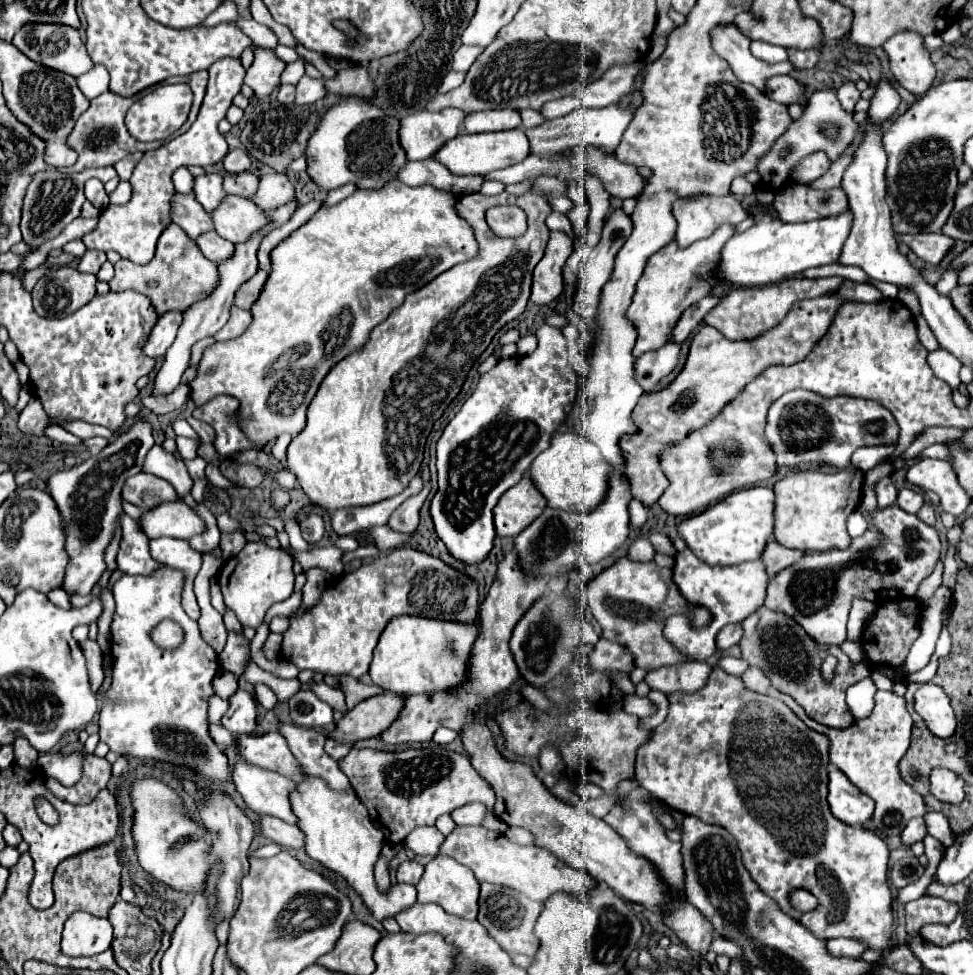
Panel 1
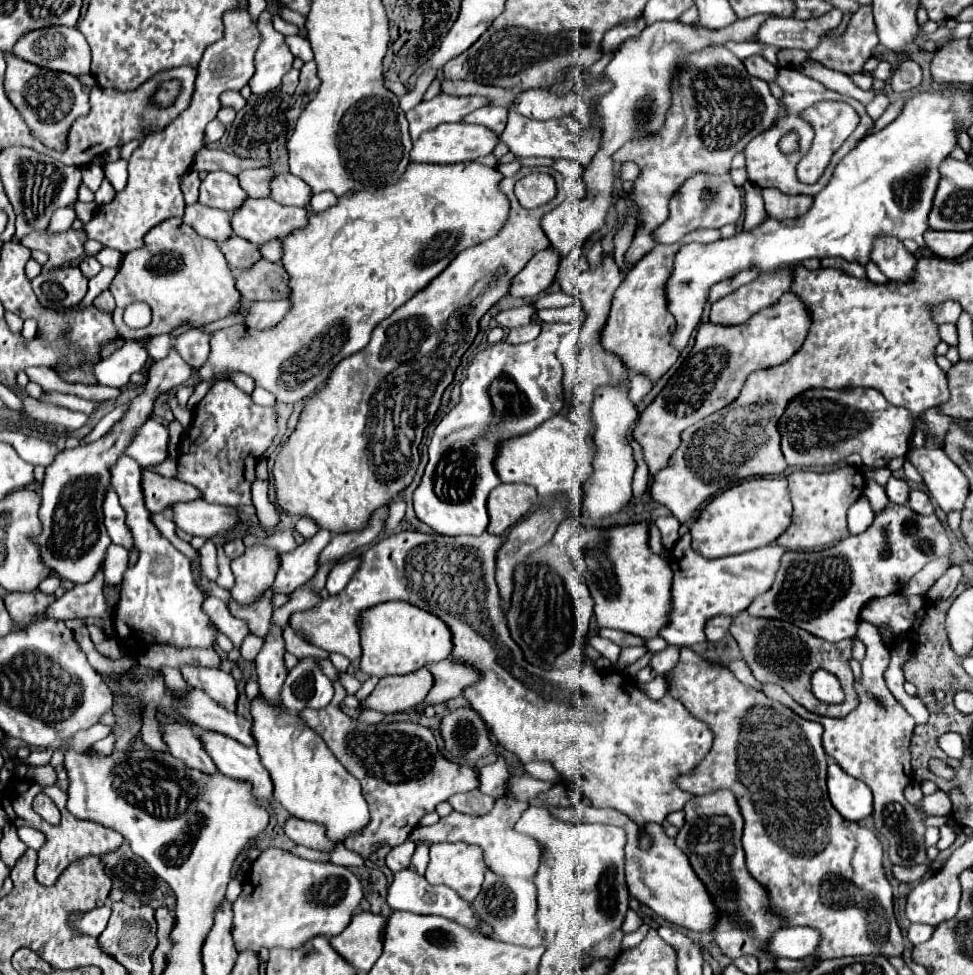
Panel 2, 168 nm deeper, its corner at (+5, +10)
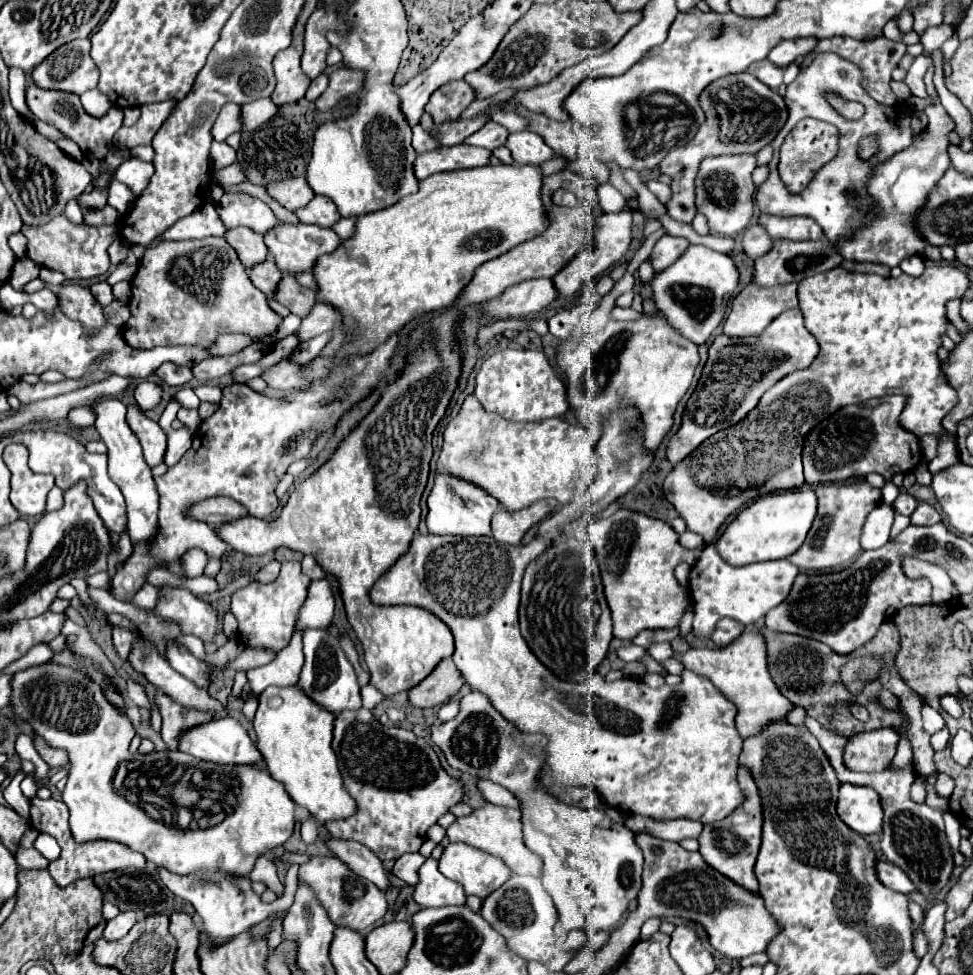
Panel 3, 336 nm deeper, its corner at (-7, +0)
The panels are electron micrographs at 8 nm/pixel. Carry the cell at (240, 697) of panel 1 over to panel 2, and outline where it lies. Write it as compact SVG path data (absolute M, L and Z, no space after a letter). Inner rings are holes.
M183 666L181 674L189 686L197 690L205 690L205 694L209 694L215 702L221 702L225 710L237 710L237 698L239 698L237 682L229 672Z

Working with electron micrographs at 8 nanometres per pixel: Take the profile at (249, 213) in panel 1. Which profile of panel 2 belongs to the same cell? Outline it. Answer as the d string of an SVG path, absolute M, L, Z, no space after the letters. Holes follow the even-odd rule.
M247 198L245 206L231 216L233 232L253 244L263 244L271 238L285 238L289 232L305 224L305 208L283 206L271 198Z

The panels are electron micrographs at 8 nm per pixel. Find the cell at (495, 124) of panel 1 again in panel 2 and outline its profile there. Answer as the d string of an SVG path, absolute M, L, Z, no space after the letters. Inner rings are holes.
M483 106L483 108L477 108L473 110L471 114L467 114L463 118L463 122L469 122L469 124L481 124L497 134L501 134L505 130L505 122L507 122L507 110L501 108L501 106Z

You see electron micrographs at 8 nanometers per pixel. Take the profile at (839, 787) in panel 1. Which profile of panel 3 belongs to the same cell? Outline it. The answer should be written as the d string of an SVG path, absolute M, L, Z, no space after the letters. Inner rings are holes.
M843 784L837 800L837 814L849 828L859 834L881 832L883 808L877 792L873 792L871 788Z

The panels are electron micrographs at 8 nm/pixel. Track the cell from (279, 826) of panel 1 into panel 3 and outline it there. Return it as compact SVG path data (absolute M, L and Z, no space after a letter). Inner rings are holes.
M339 838L329 840L327 846L337 854L337 858L341 858L345 864L349 864L349 868L355 874L359 874L361 878L367 878L381 890L387 890L391 886L389 872L383 868L381 860L377 856L373 856L373 852L369 852L369 848L365 848L357 842L339 840Z

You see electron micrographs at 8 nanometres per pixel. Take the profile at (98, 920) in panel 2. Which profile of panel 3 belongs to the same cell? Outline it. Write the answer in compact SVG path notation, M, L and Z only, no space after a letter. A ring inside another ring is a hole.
M121 912L113 920L107 922L107 926L103 930L103 938L105 940L121 940L135 924L137 924L135 912Z

